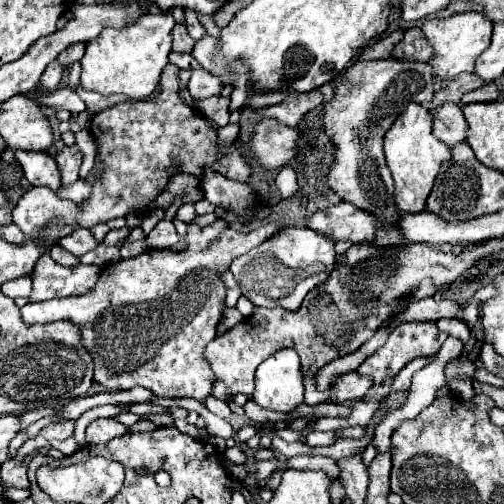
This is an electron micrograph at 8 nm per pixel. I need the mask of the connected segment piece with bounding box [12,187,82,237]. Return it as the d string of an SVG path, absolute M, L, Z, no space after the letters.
M34 187L26 191L18 201L16 209L12 211L14 223L26 233L28 237L36 237L46 223L54 219L64 219L70 227L76 227L76 219L80 213L78 205L72 201L62 201L58 195L46 187Z

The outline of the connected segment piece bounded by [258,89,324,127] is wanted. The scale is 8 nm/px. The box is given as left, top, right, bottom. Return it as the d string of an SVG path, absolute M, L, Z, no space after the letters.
M312 89L310 93L296 93L294 91L282 103L258 109L258 113L264 117L274 117L280 123L286 123L290 127L296 127L300 123L300 119L306 113L314 111L314 107L318 107L322 101L324 101L324 93L320 89Z

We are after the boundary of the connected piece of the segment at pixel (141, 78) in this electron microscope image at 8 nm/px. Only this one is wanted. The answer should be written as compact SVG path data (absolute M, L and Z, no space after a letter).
M158 13L158 15L144 15L138 23L122 31L104 29L94 41L88 41L86 53L80 59L82 89L96 91L102 95L122 93L132 99L146 99L156 89L160 73L168 63L174 25L176 21L172 15Z

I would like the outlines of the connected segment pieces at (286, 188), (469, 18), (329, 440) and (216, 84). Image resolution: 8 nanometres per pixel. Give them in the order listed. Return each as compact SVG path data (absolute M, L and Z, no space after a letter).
M290 165L282 167L280 175L276 177L276 187L278 187L282 199L288 199L298 191L298 177L296 177L296 171Z
M462 13L452 15L448 19L424 19L422 31L426 35L428 45L434 49L434 57L428 61L432 65L432 73L438 81L454 79L460 73L472 73L478 55L490 45L492 35L492 21L486 19L482 13Z
M312 431L312 433L308 435L308 439L306 439L306 445L312 445L312 447L316 447L316 445L334 445L338 439L340 439L340 437L338 437L336 433Z
M202 67L192 69L188 91L194 99L206 99L206 97L212 97L212 95L220 95L222 87L224 87L224 83L216 75L210 75Z

